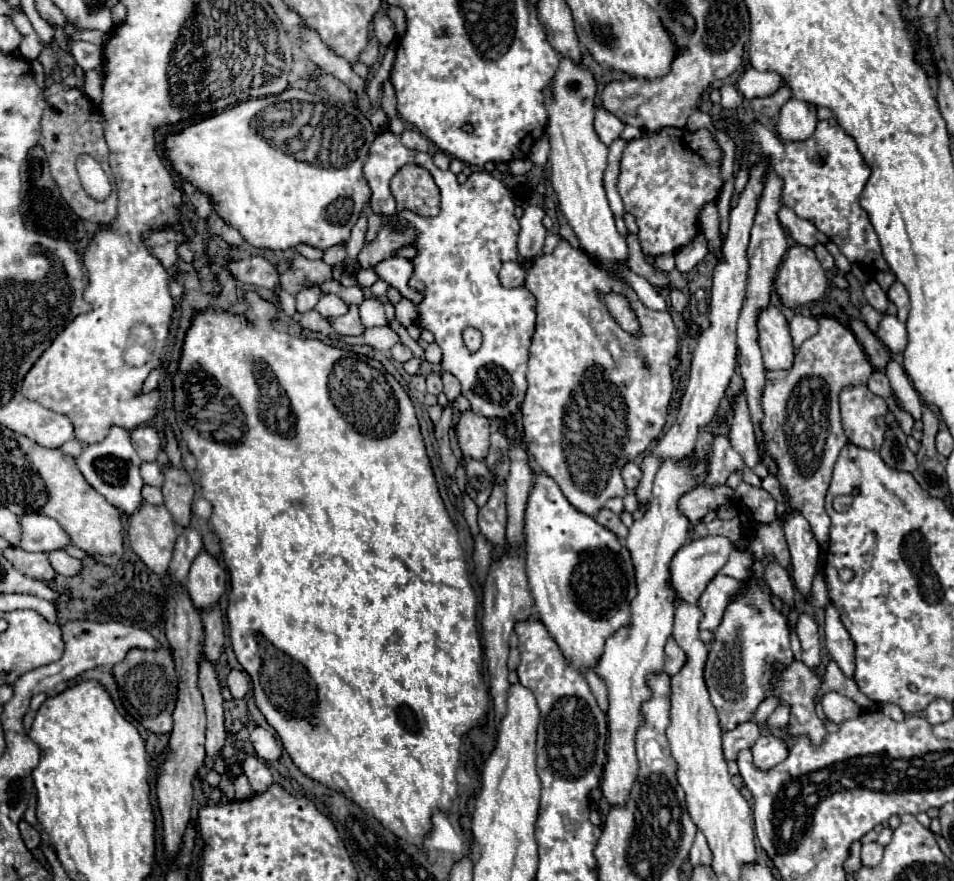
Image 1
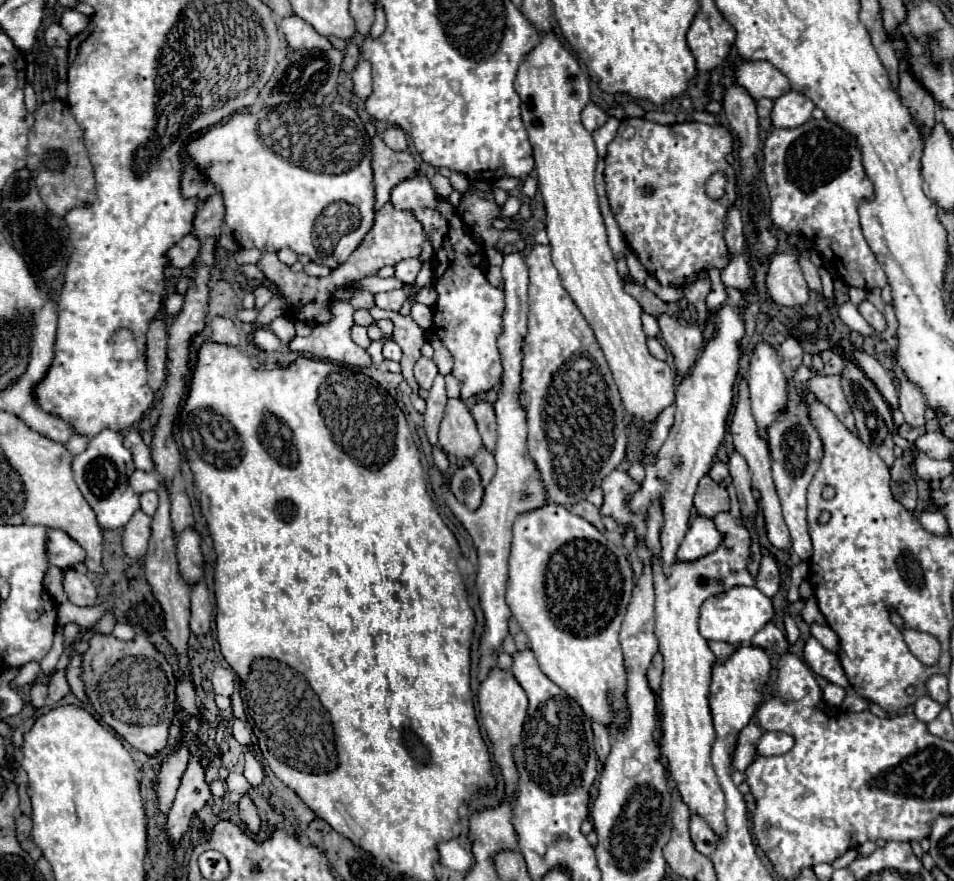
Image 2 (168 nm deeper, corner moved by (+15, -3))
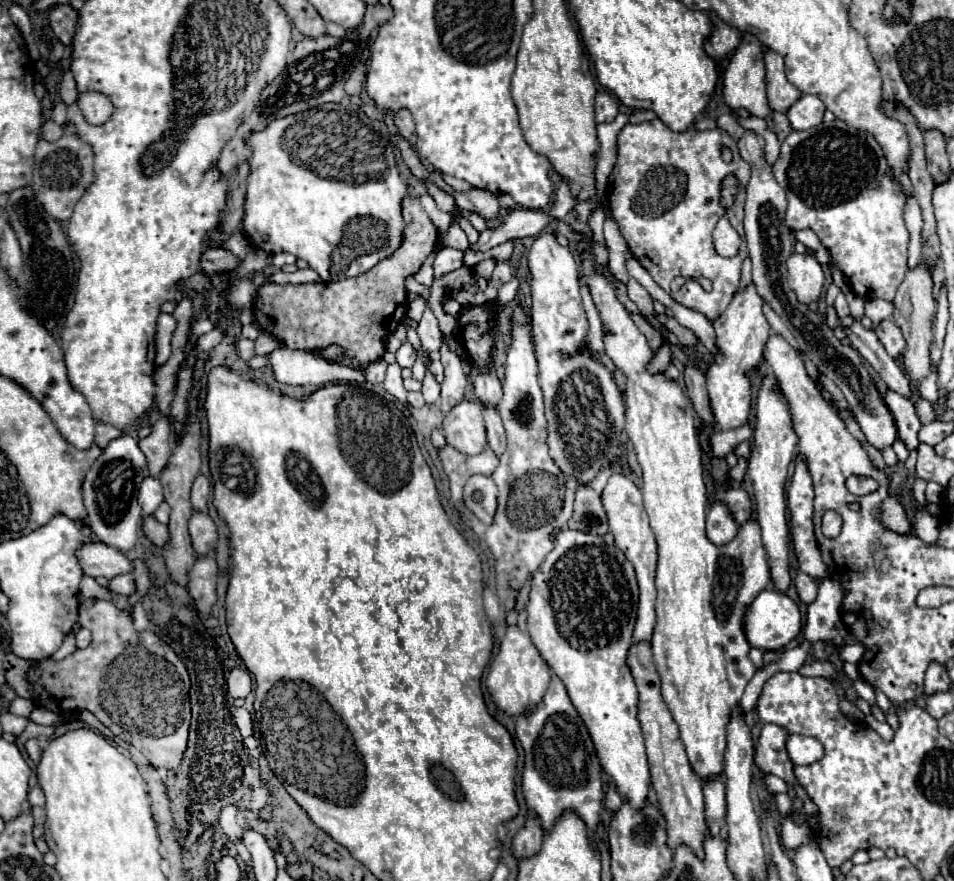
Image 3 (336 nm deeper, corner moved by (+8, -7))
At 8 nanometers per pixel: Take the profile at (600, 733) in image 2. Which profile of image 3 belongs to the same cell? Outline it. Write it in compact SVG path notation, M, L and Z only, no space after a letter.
M609 782L609 784L607 784L607 792L605 792L605 806L607 806L611 812L615 812L615 810L619 810L621 802L623 802L621 794L617 792L615 784L613 784L613 782Z

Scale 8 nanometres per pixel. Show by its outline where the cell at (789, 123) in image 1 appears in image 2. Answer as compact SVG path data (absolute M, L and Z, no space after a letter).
M790 90L774 102L772 126L774 128L796 128L804 124L814 110L814 102L800 92Z

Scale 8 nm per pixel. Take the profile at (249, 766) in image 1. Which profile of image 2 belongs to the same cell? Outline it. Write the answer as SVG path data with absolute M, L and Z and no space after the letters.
M246 794L242 800L240 800L240 818L242 818L242 826L246 828L246 832L250 836L256 836L260 832L260 816L258 816L258 810L252 802L252 798Z

